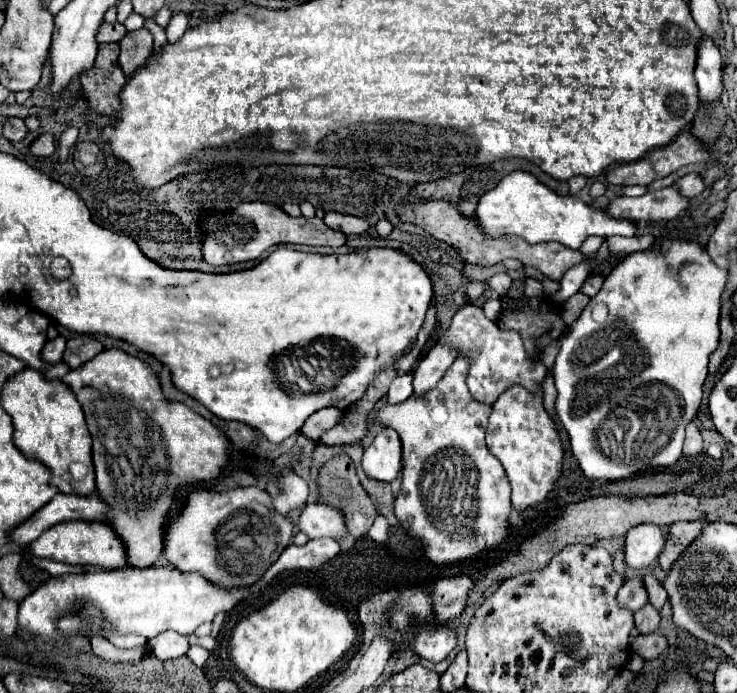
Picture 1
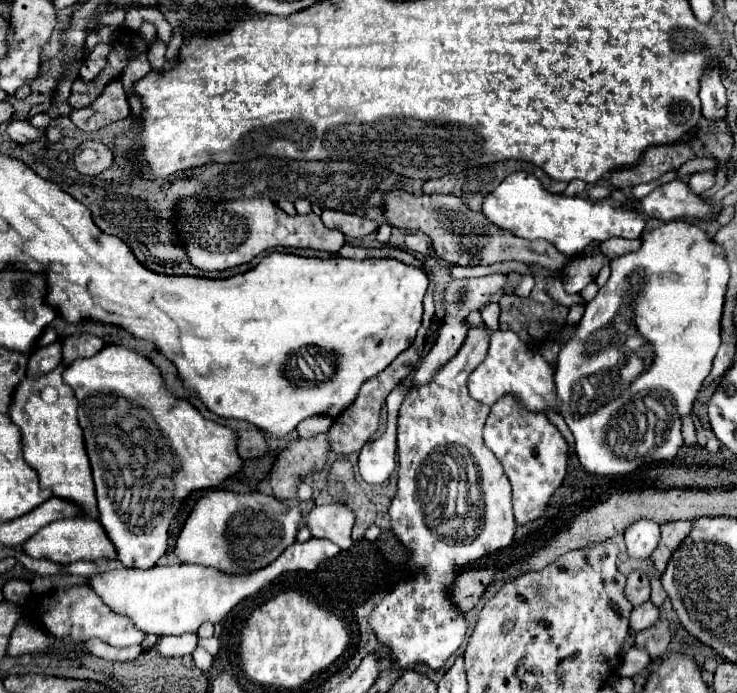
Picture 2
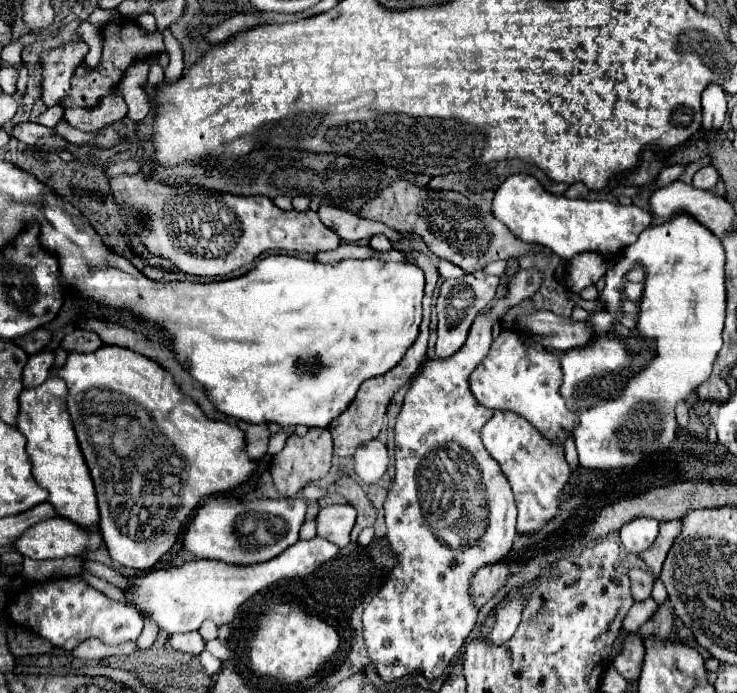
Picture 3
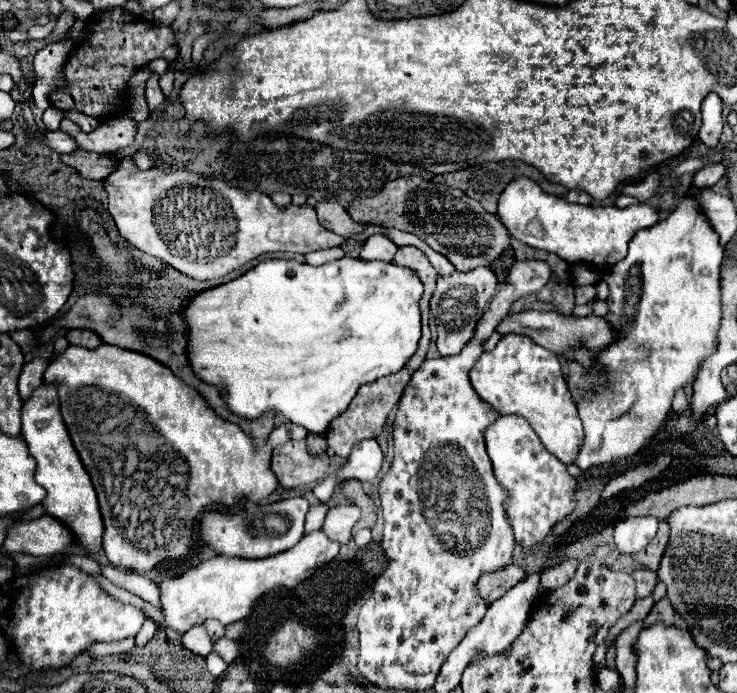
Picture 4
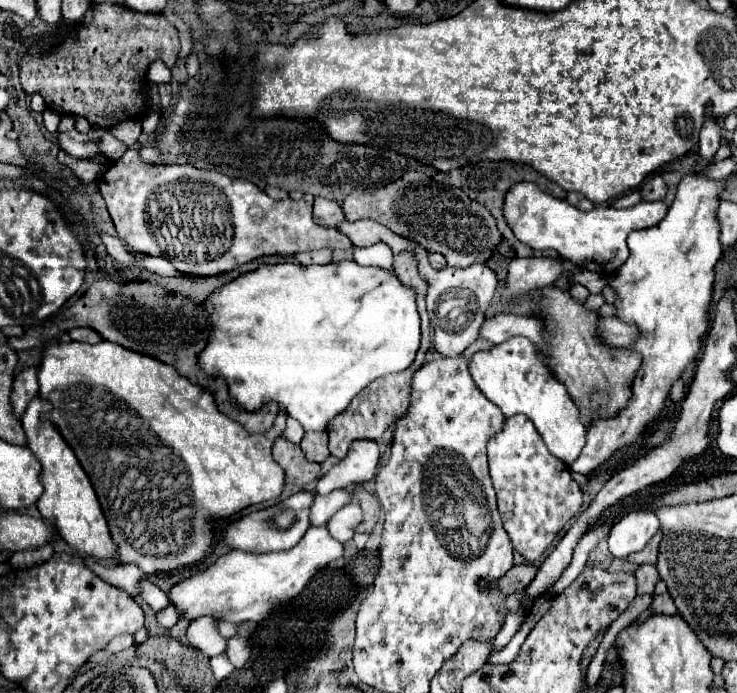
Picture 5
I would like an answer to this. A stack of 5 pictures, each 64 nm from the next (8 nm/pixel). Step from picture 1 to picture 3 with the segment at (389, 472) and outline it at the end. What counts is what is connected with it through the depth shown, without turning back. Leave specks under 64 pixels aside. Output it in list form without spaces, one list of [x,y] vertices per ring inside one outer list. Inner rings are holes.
[[[370,440],[354,454],[354,470],[366,484],[376,484],[390,466],[390,450],[380,440]]]

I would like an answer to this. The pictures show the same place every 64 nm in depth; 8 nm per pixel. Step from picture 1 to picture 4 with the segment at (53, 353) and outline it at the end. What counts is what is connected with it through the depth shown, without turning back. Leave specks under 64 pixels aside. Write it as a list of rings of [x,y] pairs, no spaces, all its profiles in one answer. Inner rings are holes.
[[[34,358],[22,368],[22,374],[18,380],[18,392],[20,392],[22,400],[26,400],[32,394],[32,390],[44,382],[46,368],[48,368],[48,360],[44,360],[44,358]]]

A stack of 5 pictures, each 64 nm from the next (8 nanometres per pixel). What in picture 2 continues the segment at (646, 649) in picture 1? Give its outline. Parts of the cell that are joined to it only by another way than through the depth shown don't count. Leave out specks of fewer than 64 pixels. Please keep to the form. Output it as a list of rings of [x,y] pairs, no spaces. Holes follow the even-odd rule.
[[[658,620],[656,626],[636,634],[636,648],[644,648],[652,660],[660,658],[670,644],[670,630],[666,620]]]

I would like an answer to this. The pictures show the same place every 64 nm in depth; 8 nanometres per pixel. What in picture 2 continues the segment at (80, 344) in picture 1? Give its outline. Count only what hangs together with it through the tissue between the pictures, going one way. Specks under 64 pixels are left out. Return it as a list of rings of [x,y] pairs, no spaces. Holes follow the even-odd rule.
[[[80,334],[80,336],[68,336],[62,342],[62,356],[64,364],[72,364],[78,358],[90,358],[98,354],[104,348],[104,342],[96,336],[90,334]]]

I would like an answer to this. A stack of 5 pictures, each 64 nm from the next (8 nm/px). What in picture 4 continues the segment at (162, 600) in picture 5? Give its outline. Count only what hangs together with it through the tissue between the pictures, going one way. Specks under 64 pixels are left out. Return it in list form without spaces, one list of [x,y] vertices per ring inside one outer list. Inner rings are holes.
[[[100,564],[100,574],[106,576],[106,578],[108,578],[110,582],[114,582],[116,586],[120,586],[120,588],[124,588],[124,590],[140,596],[140,598],[144,598],[146,602],[158,606],[160,594],[158,594],[158,588],[156,588],[156,584],[154,584],[152,580],[148,580],[148,578],[144,578],[144,576],[140,576],[140,574],[122,572],[120,568],[104,566],[104,564]]]

